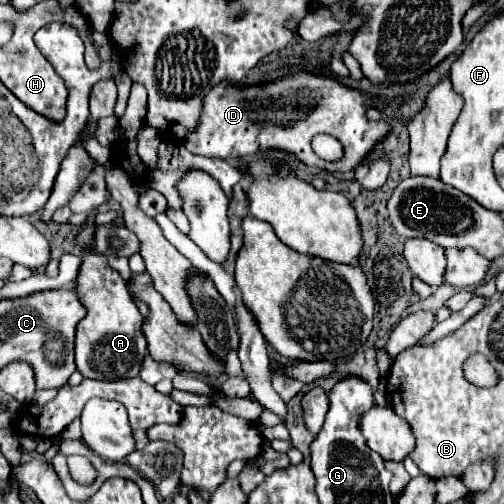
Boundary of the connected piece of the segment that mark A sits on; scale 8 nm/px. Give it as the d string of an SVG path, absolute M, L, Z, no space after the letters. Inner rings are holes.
M97 250L83 254L83 264L75 280L77 294L87 308L87 316L77 324L75 362L85 378L95 380L121 380L139 376L141 362L147 354L147 340L143 336L143 316L137 310L127 282L107 264L105 256Z

